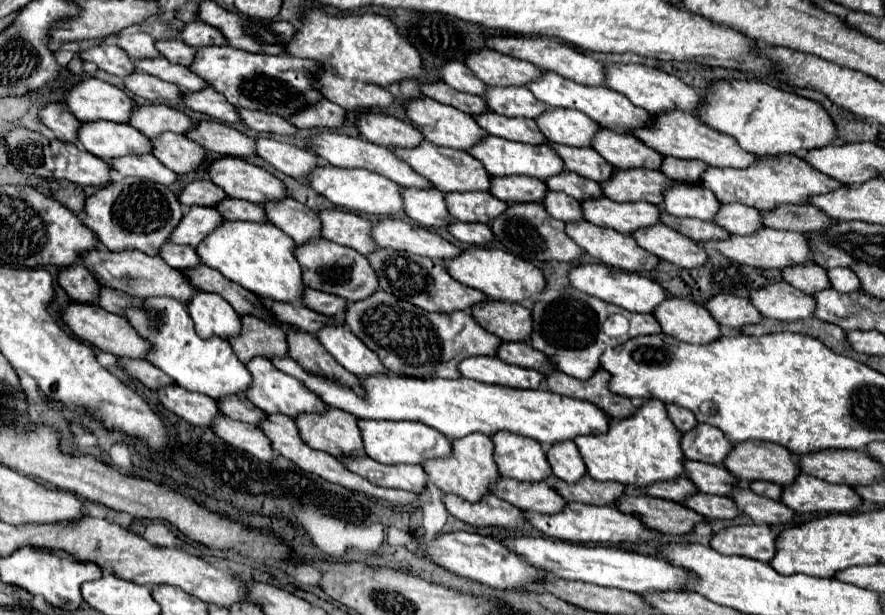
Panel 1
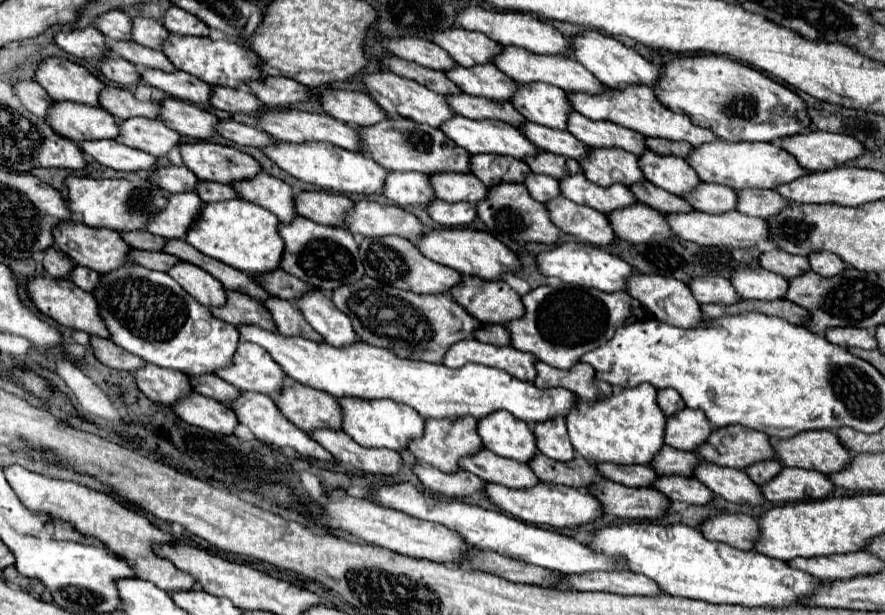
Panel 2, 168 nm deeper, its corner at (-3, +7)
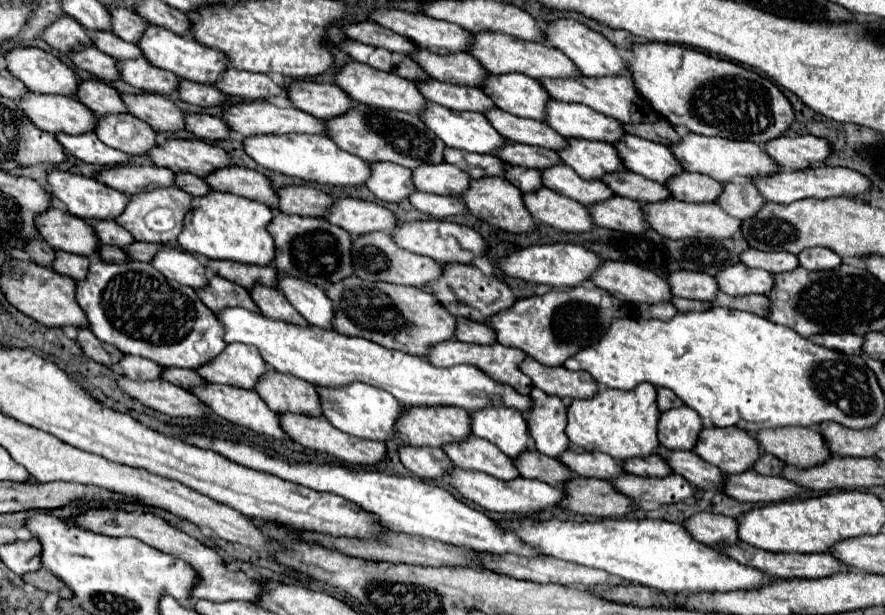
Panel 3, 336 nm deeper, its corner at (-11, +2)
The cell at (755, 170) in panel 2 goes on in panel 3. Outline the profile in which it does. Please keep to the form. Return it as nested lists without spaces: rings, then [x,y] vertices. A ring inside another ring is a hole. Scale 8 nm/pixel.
[[[687,132],[677,144],[669,144],[671,154],[675,160],[683,166],[687,172],[699,172],[715,178],[717,182],[727,182],[737,176],[751,178],[751,176],[767,176],[777,172],[775,164],[763,156],[763,148],[753,142],[739,142],[739,140],[727,140],[727,138],[707,138],[699,134]]]

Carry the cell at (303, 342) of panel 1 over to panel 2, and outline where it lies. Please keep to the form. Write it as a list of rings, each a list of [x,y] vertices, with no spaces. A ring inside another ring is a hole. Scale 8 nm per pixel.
[[[273,297],[265,303],[271,309],[271,315],[277,323],[277,331],[285,337],[303,337],[303,339],[311,339],[315,343],[323,343],[323,337],[303,319],[303,313],[293,307],[291,301]]]

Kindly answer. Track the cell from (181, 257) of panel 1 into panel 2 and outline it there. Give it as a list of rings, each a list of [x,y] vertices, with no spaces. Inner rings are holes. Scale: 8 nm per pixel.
[[[129,231],[129,233],[121,233],[121,237],[135,249],[145,249],[145,251],[163,251],[163,247],[169,241],[169,239],[153,235],[149,231]]]

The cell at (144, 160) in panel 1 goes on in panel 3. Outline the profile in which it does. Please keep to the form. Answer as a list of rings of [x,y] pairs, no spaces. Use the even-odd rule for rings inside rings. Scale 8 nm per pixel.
[[[83,132],[79,136],[71,134],[55,134],[59,144],[65,148],[67,154],[87,162],[87,164],[99,164],[99,166],[117,166],[117,164],[127,164],[127,154],[119,152],[115,148],[109,148],[103,144],[93,132]]]

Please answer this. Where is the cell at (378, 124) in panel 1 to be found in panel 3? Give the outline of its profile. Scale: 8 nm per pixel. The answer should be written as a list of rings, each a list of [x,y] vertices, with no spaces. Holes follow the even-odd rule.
[[[295,80],[287,90],[291,104],[319,120],[329,120],[347,112],[353,102],[335,84],[319,84],[311,80]]]

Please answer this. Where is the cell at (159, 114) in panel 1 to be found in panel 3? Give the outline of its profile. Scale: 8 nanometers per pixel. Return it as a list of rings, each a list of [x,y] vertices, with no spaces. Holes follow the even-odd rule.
[[[81,80],[77,84],[77,100],[81,104],[85,104],[91,112],[99,114],[119,114],[119,112],[127,112],[123,108],[123,100],[119,98],[119,92],[115,88],[111,88],[105,82],[99,80]]]

